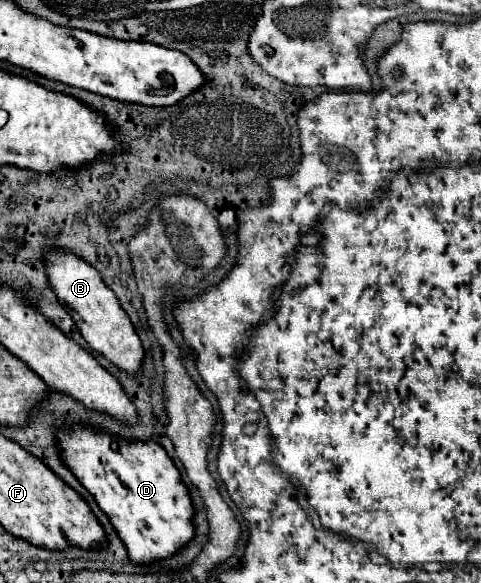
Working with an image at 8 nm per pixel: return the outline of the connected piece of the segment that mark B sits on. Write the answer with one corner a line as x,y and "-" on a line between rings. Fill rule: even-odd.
49,250
45,252
45,260
47,260
49,284
55,290
59,302
65,304
67,312
73,316
87,344
99,354
103,354
115,368
123,370
129,376
137,376
145,360
143,344
127,312
119,306
119,300
115,298
115,294
105,286
99,272
67,250

